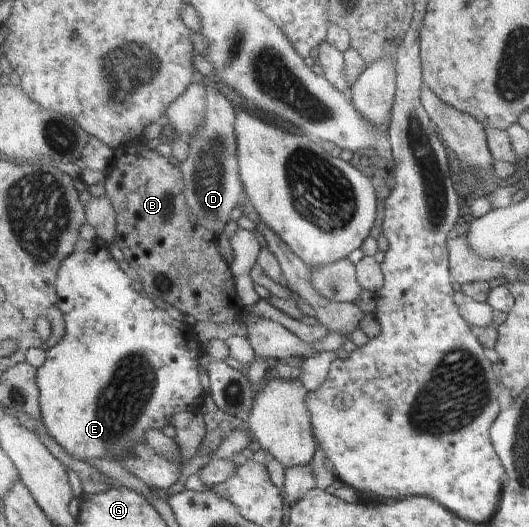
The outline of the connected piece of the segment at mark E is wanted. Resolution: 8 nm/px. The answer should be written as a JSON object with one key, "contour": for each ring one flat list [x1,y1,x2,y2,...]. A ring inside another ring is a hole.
{"contour":[[95,239,87,251,75,251,61,263,60,274,57,277,56,291,60,297,58,307,65,315,66,333,59,344,46,351,46,361,43,367,37,371,37,383,40,391,40,409,43,413,43,428,77,461,90,461,93,459,116,460,121,462,125,459,135,445,146,442,145,433,149,429,162,431,167,425,174,422,169,421,175,413,191,414,200,412,204,408,205,389,201,385,199,377,199,358,205,355,205,349,196,337,193,326,183,321,175,321,166,309,158,307,148,296,143,297,133,289,133,281,127,277,127,273,121,269,121,265,115,261,110,249,101,239]]}

